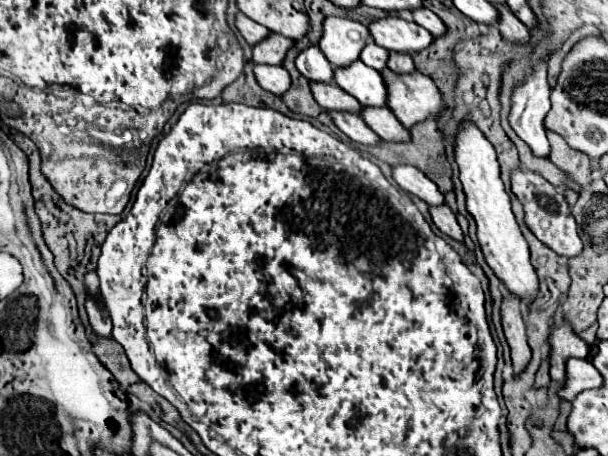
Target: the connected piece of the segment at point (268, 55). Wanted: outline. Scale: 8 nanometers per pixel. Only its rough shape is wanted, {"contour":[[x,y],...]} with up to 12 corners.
{"contour":[[271,33],[253,47],[253,63],[283,65],[295,43]]}

